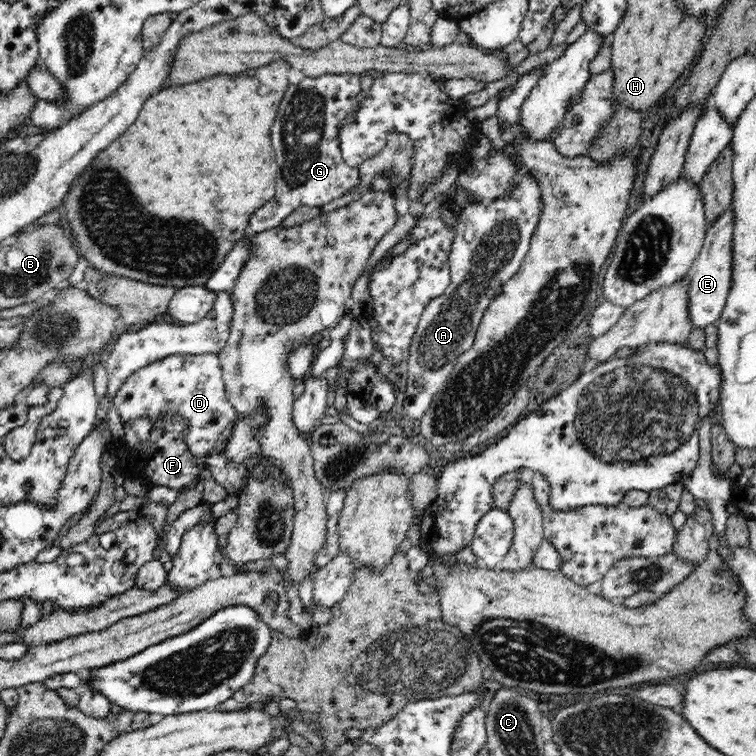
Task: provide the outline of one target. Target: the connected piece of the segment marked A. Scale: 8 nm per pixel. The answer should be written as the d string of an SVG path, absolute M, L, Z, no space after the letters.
M532 175L522 176L509 197L473 203L460 209L456 236L449 254L451 283L424 309L406 360L406 420L417 424L424 418L436 394L448 383L458 358L472 348L484 310L502 292L506 281L518 272L542 209L540 185Z

